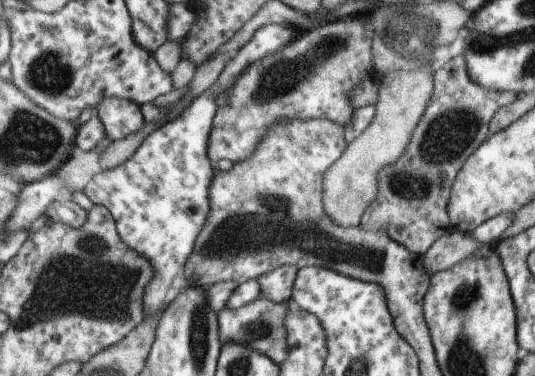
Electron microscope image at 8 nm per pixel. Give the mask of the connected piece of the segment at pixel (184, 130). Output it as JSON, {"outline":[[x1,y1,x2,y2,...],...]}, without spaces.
{"outline":[[276,24,263,25,257,28,251,38,227,61,211,88,195,97,175,118,148,134,123,164,112,169,99,171,81,189,93,204,104,206,113,214,116,221,116,231,120,238,132,251,144,255,156,271,156,277,148,282,148,289,144,290,145,317,152,317,153,313,163,310,165,300,172,295,180,280,185,262,193,252,195,240,199,236,201,228,205,226,207,216,211,211,209,186,211,186,211,180,215,178,218,169,213,166,213,162,207,154,212,120,218,109,215,106,215,96,225,93,232,86,234,80,237,80,237,77,244,73,244,69,261,60,265,55,280,51,287,45,292,40,292,30,288,26]]}

